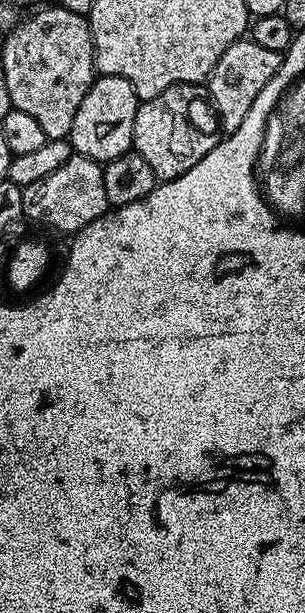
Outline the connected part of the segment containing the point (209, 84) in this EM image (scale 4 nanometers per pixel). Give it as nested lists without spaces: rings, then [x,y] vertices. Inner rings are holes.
[[[240,40],[225,48],[221,60],[217,60],[211,77],[205,83],[205,89],[211,93],[211,102],[219,113],[224,135],[237,132],[237,127],[241,125],[241,120],[245,120],[253,100],[257,100],[261,88],[265,88],[265,84],[269,84],[269,80],[277,76],[277,68],[281,68],[282,63],[283,54],[272,52],[269,48],[261,48],[261,44],[250,40]]]

